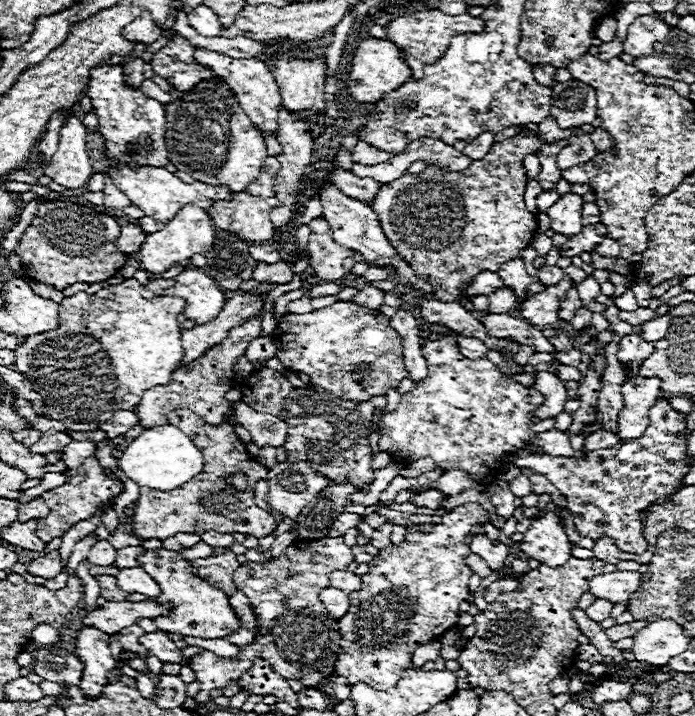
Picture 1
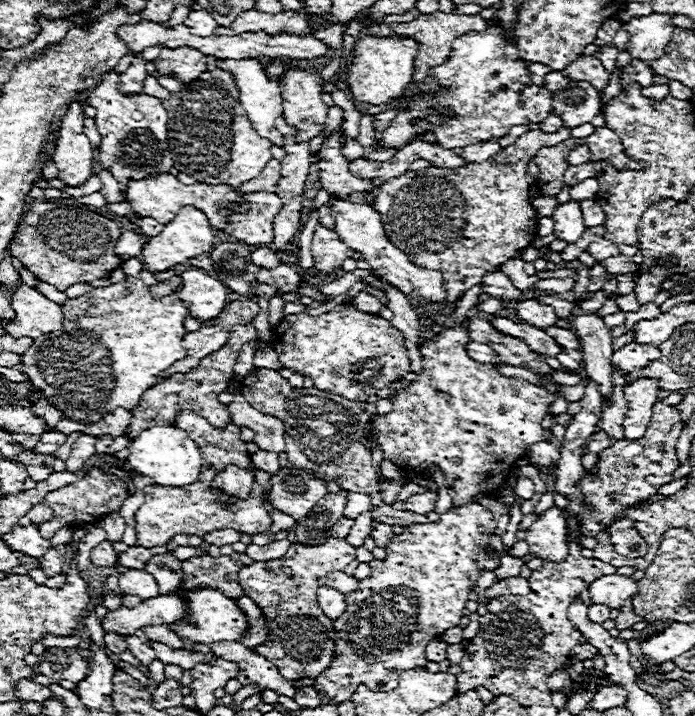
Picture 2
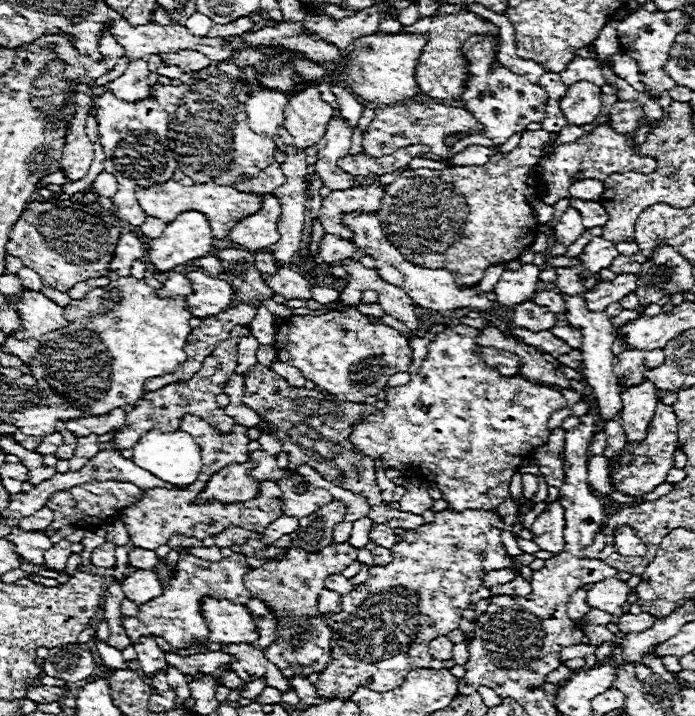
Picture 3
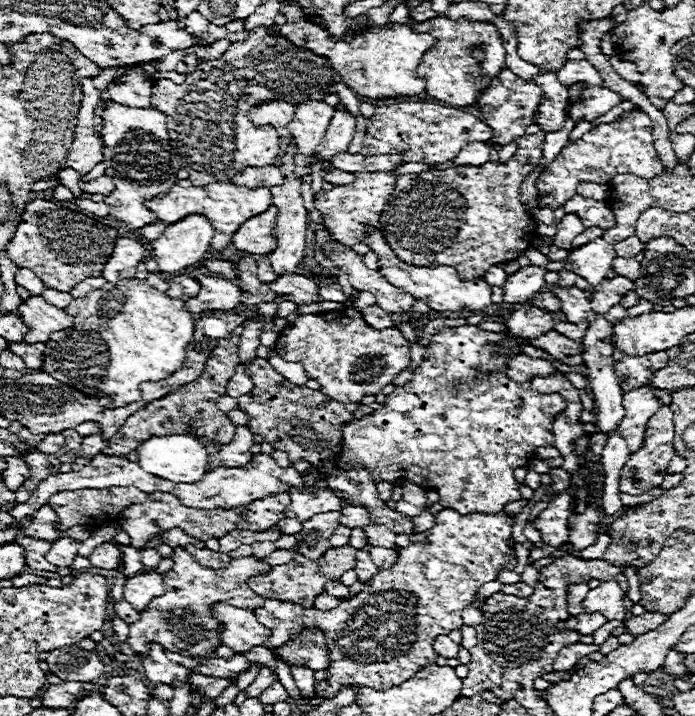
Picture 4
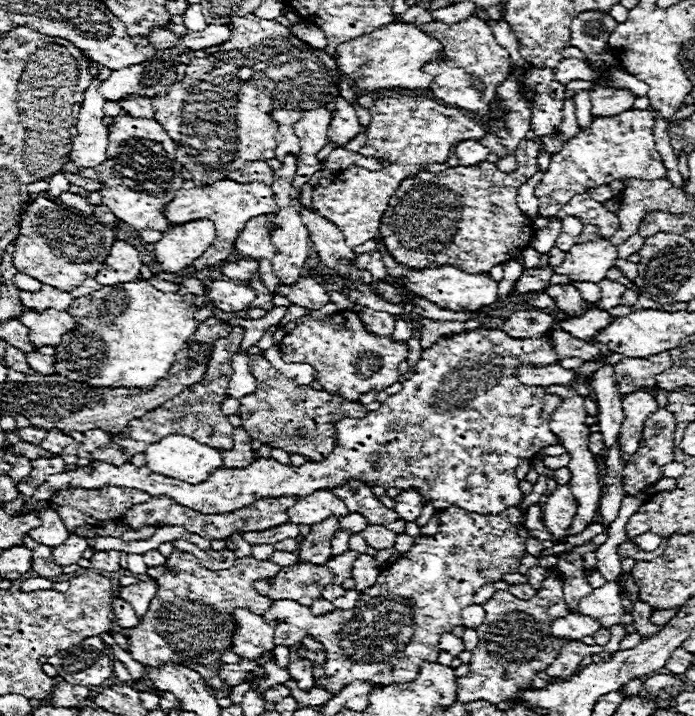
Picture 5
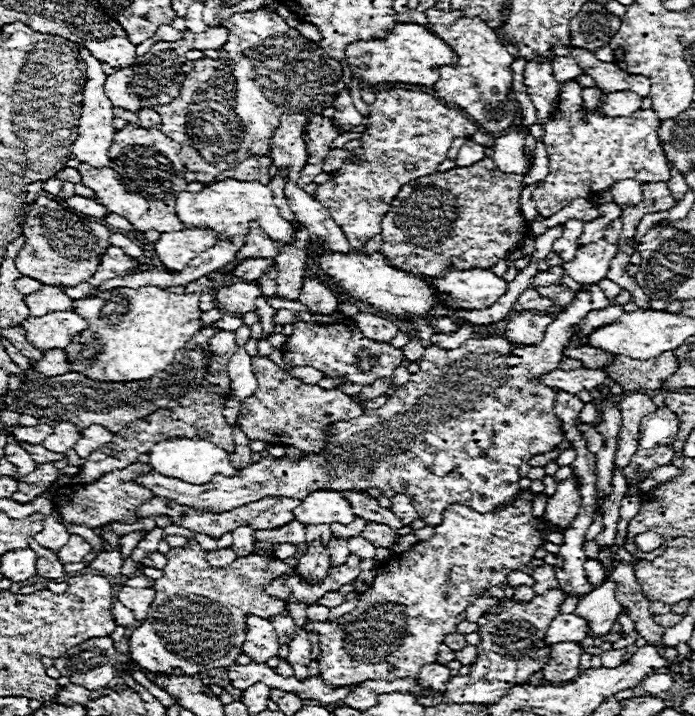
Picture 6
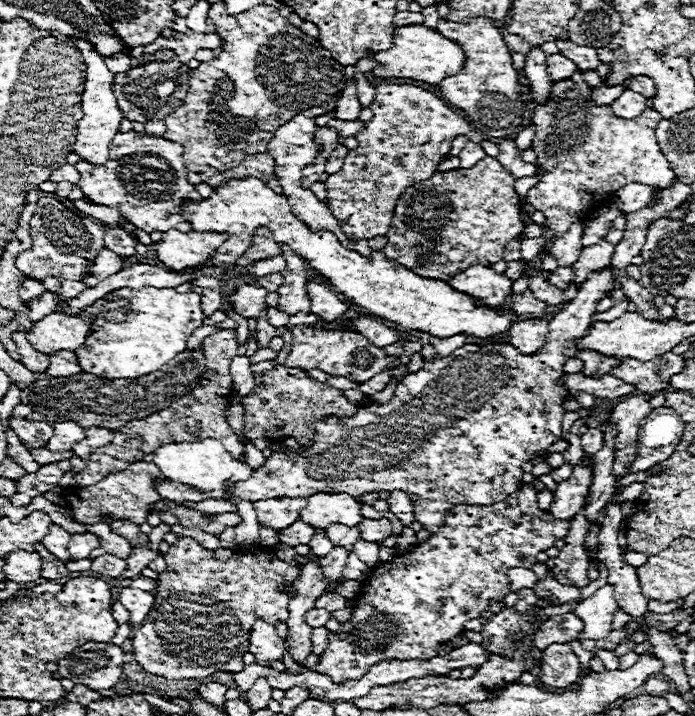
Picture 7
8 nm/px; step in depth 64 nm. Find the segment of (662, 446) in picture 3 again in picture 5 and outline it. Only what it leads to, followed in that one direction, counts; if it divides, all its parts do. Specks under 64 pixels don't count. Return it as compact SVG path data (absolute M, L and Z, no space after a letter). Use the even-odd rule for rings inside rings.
M658 408L648 416L644 422L640 450L636 452L636 456L632 456L632 460L628 460L628 464L622 470L624 476L622 488L626 494L638 494L644 490L644 486L660 480L660 468L674 460L674 430L676 430L676 418L666 408Z

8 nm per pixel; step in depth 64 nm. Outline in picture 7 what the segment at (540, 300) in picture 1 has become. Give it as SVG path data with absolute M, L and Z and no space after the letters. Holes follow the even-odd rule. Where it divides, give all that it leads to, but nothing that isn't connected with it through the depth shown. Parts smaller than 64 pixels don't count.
M522 318L518 324L512 326L508 334L508 342L520 354L536 354L548 334L548 320L546 318Z

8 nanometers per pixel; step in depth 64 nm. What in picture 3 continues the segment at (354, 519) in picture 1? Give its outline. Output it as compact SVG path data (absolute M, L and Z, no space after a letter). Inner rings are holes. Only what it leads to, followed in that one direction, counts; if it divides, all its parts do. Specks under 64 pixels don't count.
M338 522L338 524L334 526L334 542L336 542L336 544L348 542L350 530L352 530L352 524L350 524L350 522Z

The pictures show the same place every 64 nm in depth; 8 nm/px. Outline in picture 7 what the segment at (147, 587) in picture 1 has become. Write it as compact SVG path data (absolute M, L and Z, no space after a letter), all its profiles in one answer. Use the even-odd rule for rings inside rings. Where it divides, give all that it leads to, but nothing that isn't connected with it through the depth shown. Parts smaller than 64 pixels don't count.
M124 588L120 594L120 602L126 606L126 610L130 612L130 624L142 624L154 604L154 596L142 590L134 590L134 588Z

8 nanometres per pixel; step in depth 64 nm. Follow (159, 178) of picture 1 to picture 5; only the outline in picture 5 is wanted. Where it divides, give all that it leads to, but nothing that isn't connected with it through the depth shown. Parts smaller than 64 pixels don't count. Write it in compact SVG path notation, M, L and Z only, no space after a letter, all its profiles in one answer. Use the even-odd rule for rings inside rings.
M218 180L210 186L202 186L202 188L192 188L192 190L184 190L180 188L174 196L174 200L168 204L166 208L166 218L174 224L186 224L188 220L212 220L212 224L216 226L216 240L214 244L204 252L204 256L200 260L196 260L192 266L186 268L186 272L182 276L174 278L174 284L182 284L186 276L196 276L202 274L208 268L220 266L222 262L226 262L226 258L230 256L230 252L234 250L236 238L240 236L240 232L244 230L246 222L254 216L268 216L268 228L272 230L274 218L276 218L276 202L272 196L270 186L262 184L262 182L250 182L250 184L238 184L234 180Z

